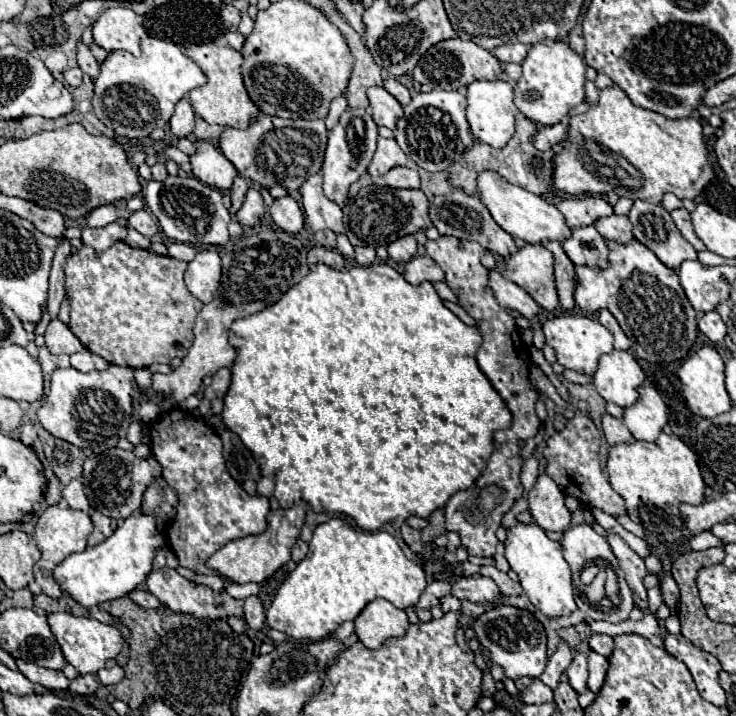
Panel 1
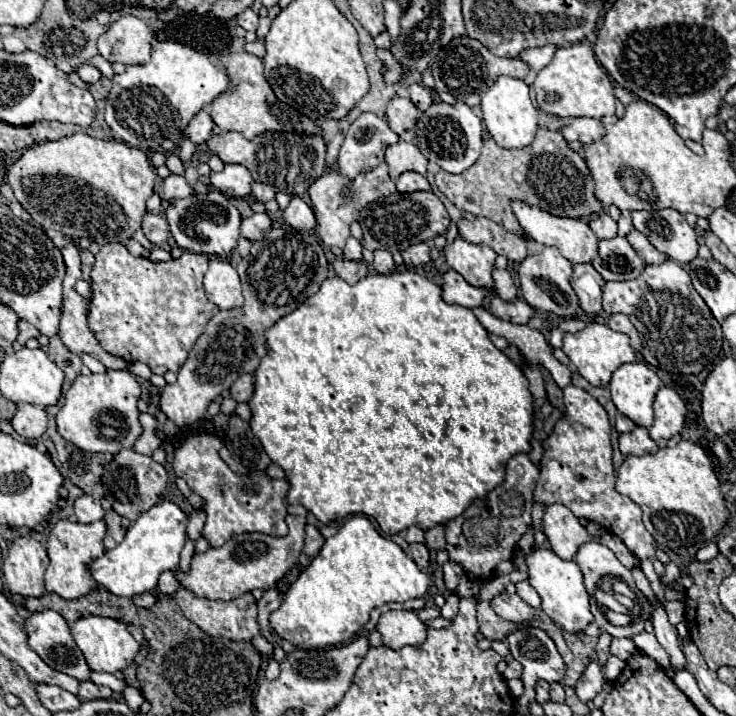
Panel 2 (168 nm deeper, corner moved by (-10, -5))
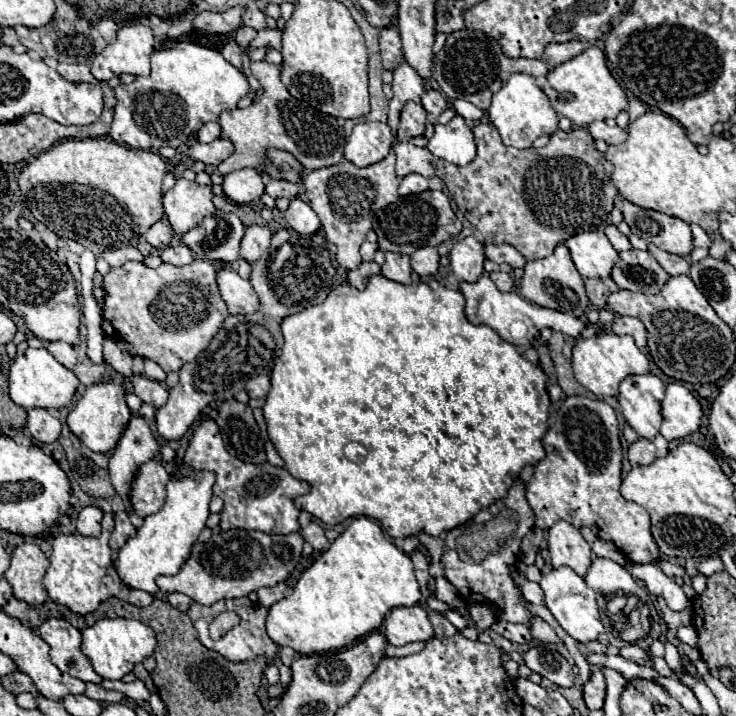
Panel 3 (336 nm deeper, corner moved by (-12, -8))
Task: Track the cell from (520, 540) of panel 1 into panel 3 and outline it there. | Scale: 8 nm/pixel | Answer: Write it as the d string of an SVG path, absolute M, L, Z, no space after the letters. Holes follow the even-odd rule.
M562 566L562 568L552 568L552 570L544 572L540 578L540 588L544 590L546 608L552 612L552 616L558 620L558 624L574 640L586 644L590 640L596 640L604 632L604 626L600 622L598 604L596 604L596 594L592 592L592 588L586 586L584 578L578 576L572 568Z

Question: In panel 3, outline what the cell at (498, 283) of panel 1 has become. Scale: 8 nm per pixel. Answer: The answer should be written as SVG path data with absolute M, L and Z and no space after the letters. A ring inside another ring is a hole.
M490 272L490 280L496 284L500 292L512 292L514 288L514 280L506 272Z

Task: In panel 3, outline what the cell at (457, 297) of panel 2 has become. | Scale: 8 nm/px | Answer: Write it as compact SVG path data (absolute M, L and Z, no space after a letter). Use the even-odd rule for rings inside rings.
M484 272L480 276L478 282L470 284L470 282L462 282L460 284L460 292L464 294L466 298L466 318L472 322L472 324L488 324L492 330L496 330L500 334L500 338L504 338L506 342L514 344L514 346L526 346L528 342L532 342L532 338L542 330L542 328L552 328L552 330L558 330L562 332L564 336L572 336L576 338L580 334L580 330L586 326L584 320L580 318L574 318L570 314L564 314L564 312L558 312L558 310L548 310L548 308L542 308L534 302L528 302L524 298L520 298L518 294L510 292L510 294L504 294L500 292L494 282L488 278L488 274Z

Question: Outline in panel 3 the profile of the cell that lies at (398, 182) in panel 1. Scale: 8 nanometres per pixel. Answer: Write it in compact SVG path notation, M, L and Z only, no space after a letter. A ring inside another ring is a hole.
M408 174L406 178L402 178L400 182L400 196L408 196L408 194L420 194L428 190L428 178L420 176L420 174Z

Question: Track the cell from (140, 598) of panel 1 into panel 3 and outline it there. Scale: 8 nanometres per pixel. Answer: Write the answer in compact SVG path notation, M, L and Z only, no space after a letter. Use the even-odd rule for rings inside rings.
M130 590L128 602L134 604L134 606L148 606L148 604L152 604L152 600L154 600L154 596L148 594L148 592L142 592L142 590Z

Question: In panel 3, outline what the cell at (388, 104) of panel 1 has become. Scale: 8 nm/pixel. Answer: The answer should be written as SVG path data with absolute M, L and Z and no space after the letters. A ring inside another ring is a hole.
M406 102L402 112L400 112L400 128L398 128L398 138L412 138L412 136L422 136L424 126L426 126L426 112L420 104L416 102Z

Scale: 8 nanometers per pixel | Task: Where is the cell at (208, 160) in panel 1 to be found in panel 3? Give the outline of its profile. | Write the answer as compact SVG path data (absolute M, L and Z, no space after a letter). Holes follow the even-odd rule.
M242 168L238 172L226 174L222 188L224 188L224 194L236 204L250 204L254 200L260 200L264 192L262 178L254 168Z

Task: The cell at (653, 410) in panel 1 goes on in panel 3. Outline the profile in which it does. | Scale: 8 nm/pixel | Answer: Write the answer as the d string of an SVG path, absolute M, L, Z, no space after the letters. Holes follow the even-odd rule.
M672 382L666 386L666 396L662 400L662 418L660 434L670 442L700 428L702 408L684 384Z

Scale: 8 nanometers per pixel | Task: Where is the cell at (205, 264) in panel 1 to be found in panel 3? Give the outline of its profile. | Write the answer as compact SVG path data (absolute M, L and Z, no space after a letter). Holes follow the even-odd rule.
M222 268L216 276L220 296L230 314L252 314L258 308L258 296L248 280L242 280L232 268Z

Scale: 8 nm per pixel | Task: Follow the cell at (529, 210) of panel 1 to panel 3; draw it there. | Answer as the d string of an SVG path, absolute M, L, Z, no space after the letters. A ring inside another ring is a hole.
M580 232L564 240L564 246L570 250L572 262L582 278L606 278L610 276L612 264L618 260L618 252L612 248L604 232Z

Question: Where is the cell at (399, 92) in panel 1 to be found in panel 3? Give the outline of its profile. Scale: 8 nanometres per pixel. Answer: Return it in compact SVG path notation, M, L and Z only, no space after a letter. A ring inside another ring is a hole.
M426 90L422 96L422 106L428 114L432 116L440 116L446 110L446 98L442 92L438 90Z

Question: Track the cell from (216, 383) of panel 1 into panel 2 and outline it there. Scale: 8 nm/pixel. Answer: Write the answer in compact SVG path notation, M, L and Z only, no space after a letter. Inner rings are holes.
M240 375L234 385L230 387L232 397L242 403L242 401L250 401L250 397L254 395L254 377L252 375Z

